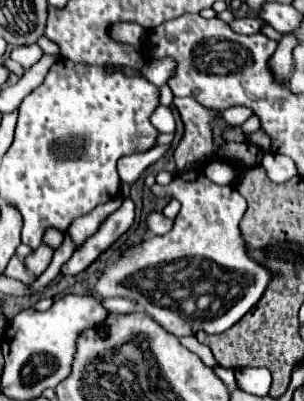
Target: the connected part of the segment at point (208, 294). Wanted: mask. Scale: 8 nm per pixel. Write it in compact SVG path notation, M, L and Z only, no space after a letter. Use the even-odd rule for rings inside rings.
M201 168L179 172L173 182L163 188L169 196L181 202L181 212L175 218L173 230L165 236L151 236L139 244L131 244L123 254L119 254L113 262L107 262L97 282L91 288L91 294L97 298L129 298L137 304L139 310L155 318L167 332L177 338L197 334L205 330L207 334L219 334L231 328L237 320L241 320L261 298L269 284L269 272L247 258L245 246L239 232L239 222L247 209L247 202L235 188L221 186L211 182Z

